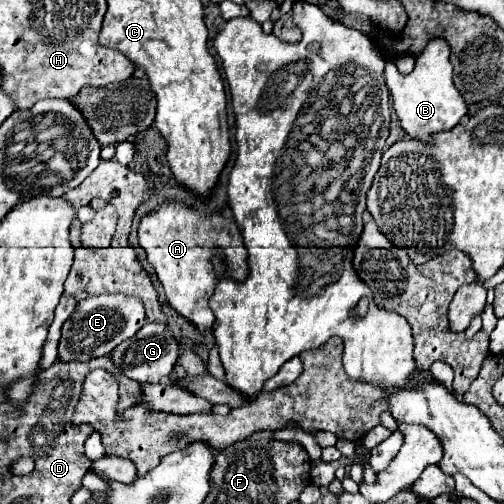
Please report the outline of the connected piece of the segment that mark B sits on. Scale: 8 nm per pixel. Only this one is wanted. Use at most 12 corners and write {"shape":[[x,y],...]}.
{"shape":[[430,40],[402,74],[386,64],[410,138],[452,130],[468,112],[450,44]]}

